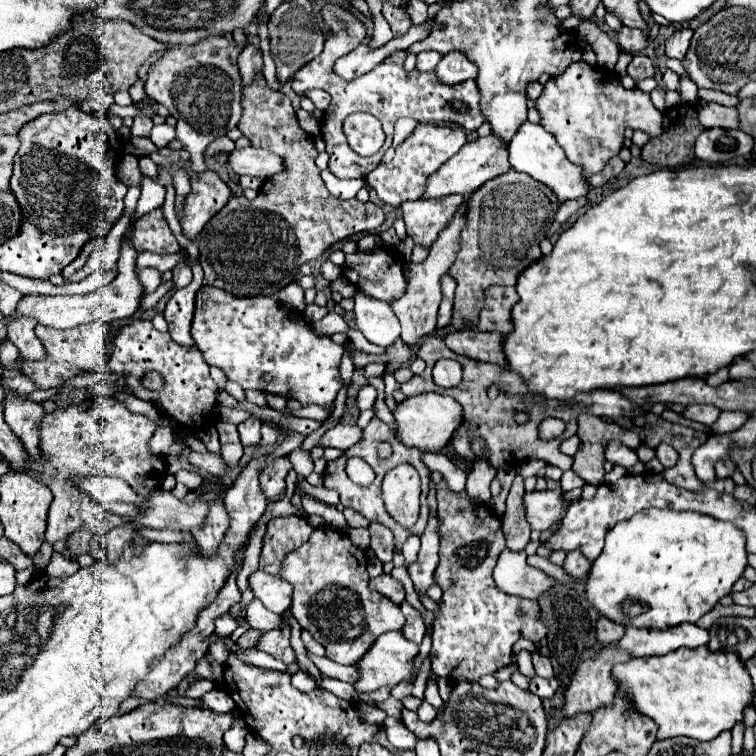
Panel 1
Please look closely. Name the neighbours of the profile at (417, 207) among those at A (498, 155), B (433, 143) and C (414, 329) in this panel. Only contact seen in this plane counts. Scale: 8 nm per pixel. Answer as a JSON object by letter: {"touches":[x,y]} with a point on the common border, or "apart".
{"A":{"touches":[443,195]},"B":{"touches":[409,200]},"C":{"touches":[448,222]}}

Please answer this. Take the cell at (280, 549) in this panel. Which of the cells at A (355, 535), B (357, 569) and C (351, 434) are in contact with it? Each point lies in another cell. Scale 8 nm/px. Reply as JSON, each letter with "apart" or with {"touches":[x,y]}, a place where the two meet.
{"A":"apart","B":{"touches":[292,551]},"C":"apart"}

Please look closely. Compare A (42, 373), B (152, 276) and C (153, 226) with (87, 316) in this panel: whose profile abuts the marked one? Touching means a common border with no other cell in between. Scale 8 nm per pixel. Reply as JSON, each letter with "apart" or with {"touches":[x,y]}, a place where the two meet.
{"A":{"touches":[74,327]},"B":{"touches":[140,281]},"C":{"touches":[132,246]}}

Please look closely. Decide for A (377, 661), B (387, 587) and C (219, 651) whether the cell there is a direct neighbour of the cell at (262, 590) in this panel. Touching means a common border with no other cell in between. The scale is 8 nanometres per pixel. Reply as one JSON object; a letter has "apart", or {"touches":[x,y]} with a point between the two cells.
{"A":"apart","B":"apart","C":"apart"}

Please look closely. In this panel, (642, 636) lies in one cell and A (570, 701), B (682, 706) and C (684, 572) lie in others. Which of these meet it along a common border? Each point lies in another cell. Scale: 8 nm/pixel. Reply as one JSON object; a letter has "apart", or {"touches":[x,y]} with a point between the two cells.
{"A":{"touches":[622,650]},"B":{"touches":[669,652]},"C":{"touches":[660,629]}}

